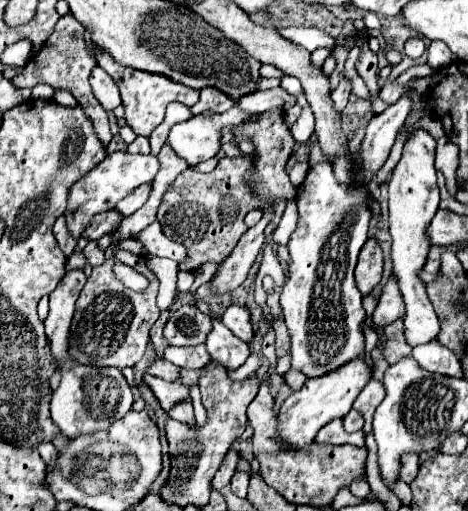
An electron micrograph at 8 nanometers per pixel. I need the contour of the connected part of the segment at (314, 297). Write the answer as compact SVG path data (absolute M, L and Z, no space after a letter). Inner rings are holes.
M411 78L409 88L401 94L401 98L383 114L371 118L361 142L361 158L365 168L365 172L359 172L361 182L357 182L351 190L345 190L335 180L331 164L323 162L311 166L307 178L297 188L301 222L289 240L291 262L289 278L281 294L281 306L287 330L291 334L291 368L311 378L327 374L365 352L361 332L361 324L365 322L365 312L361 306L363 296L357 290L353 270L357 264L357 254L367 242L367 228L371 220L369 198L365 198L369 196L367 184L371 174L377 172L387 160L395 136L411 112L411 96L417 80L419 78Z

